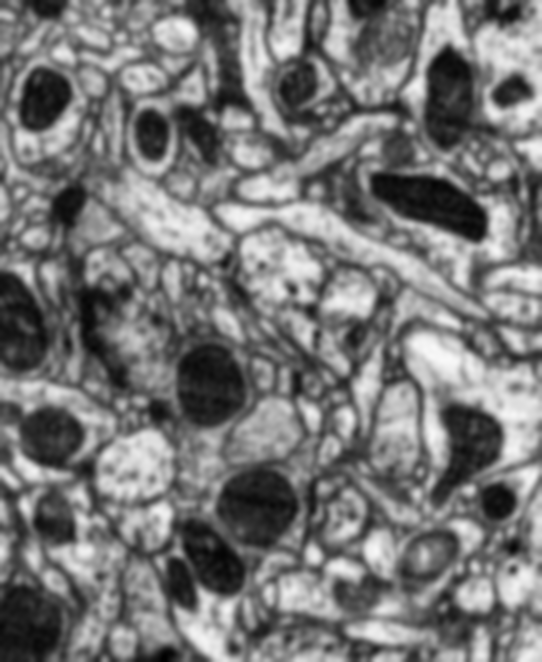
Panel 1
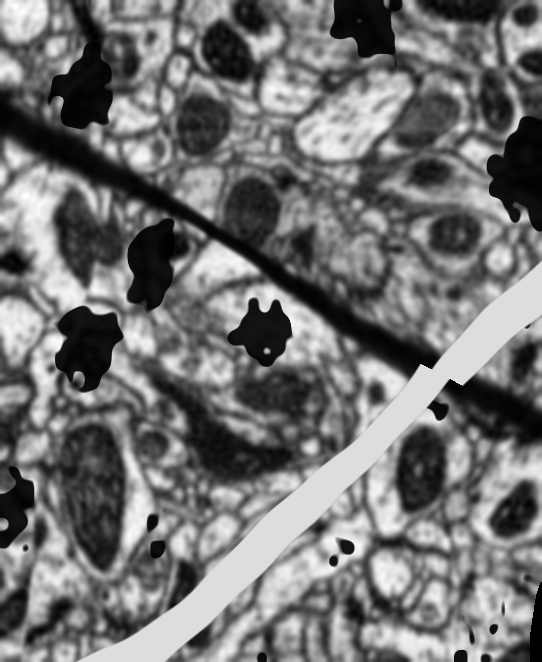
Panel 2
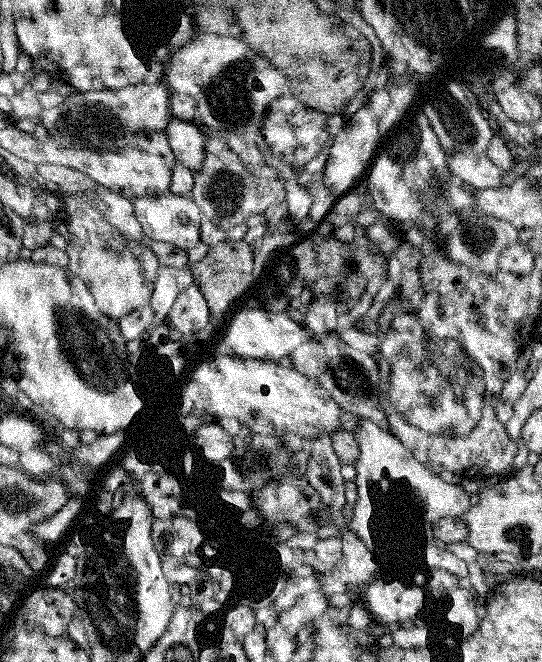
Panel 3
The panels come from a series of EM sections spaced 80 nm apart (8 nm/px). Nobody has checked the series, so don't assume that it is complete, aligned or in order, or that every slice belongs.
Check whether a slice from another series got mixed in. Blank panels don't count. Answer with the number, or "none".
none

